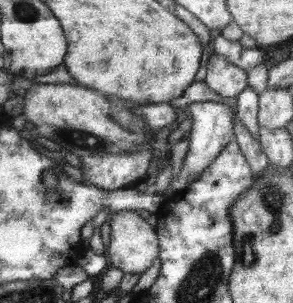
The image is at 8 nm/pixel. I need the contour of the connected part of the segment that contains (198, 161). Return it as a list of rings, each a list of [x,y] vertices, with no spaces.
[[[210,100],[190,103],[187,106],[192,115],[192,129],[189,131],[189,147],[180,173],[174,176],[170,181],[170,185],[168,185],[168,193],[156,193],[156,195],[163,195],[164,199],[175,197],[182,189],[188,188],[188,181],[191,181],[193,177],[198,178],[201,173],[221,155],[227,144],[236,139],[236,107],[234,108],[226,103],[213,102]]]

